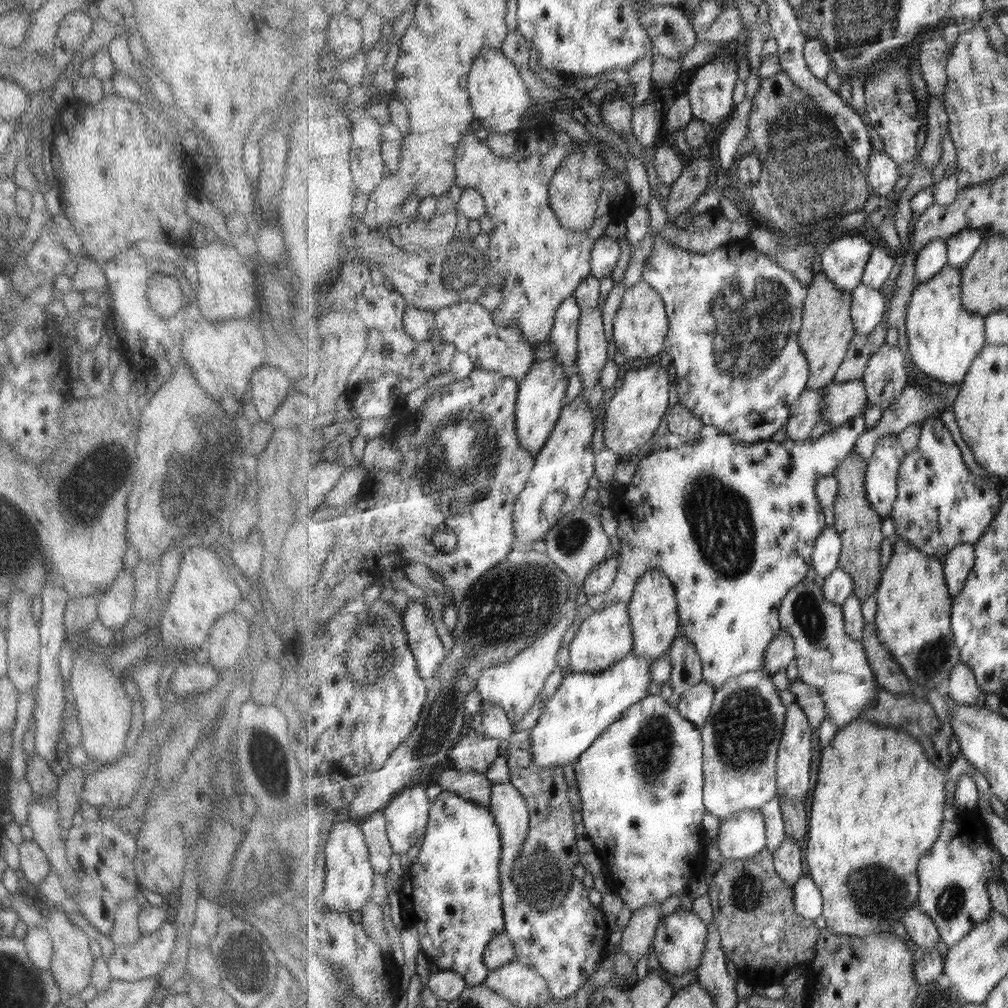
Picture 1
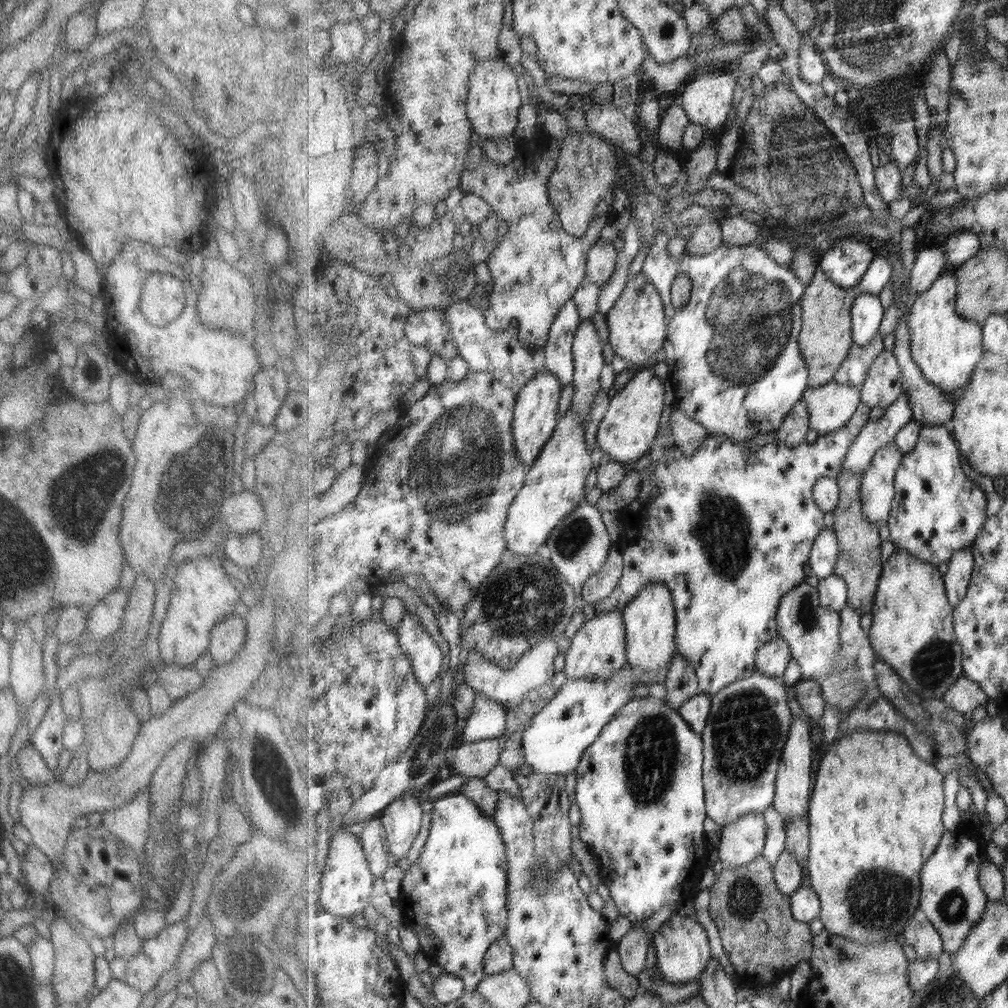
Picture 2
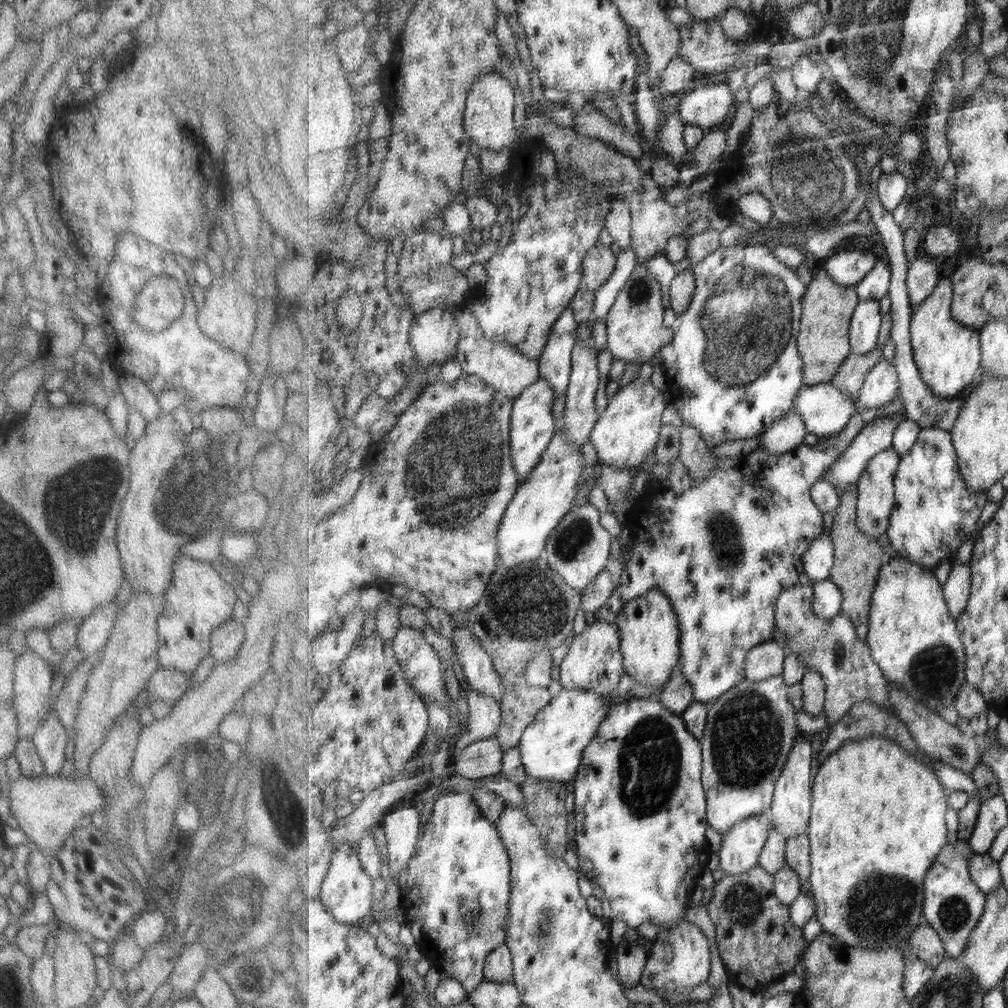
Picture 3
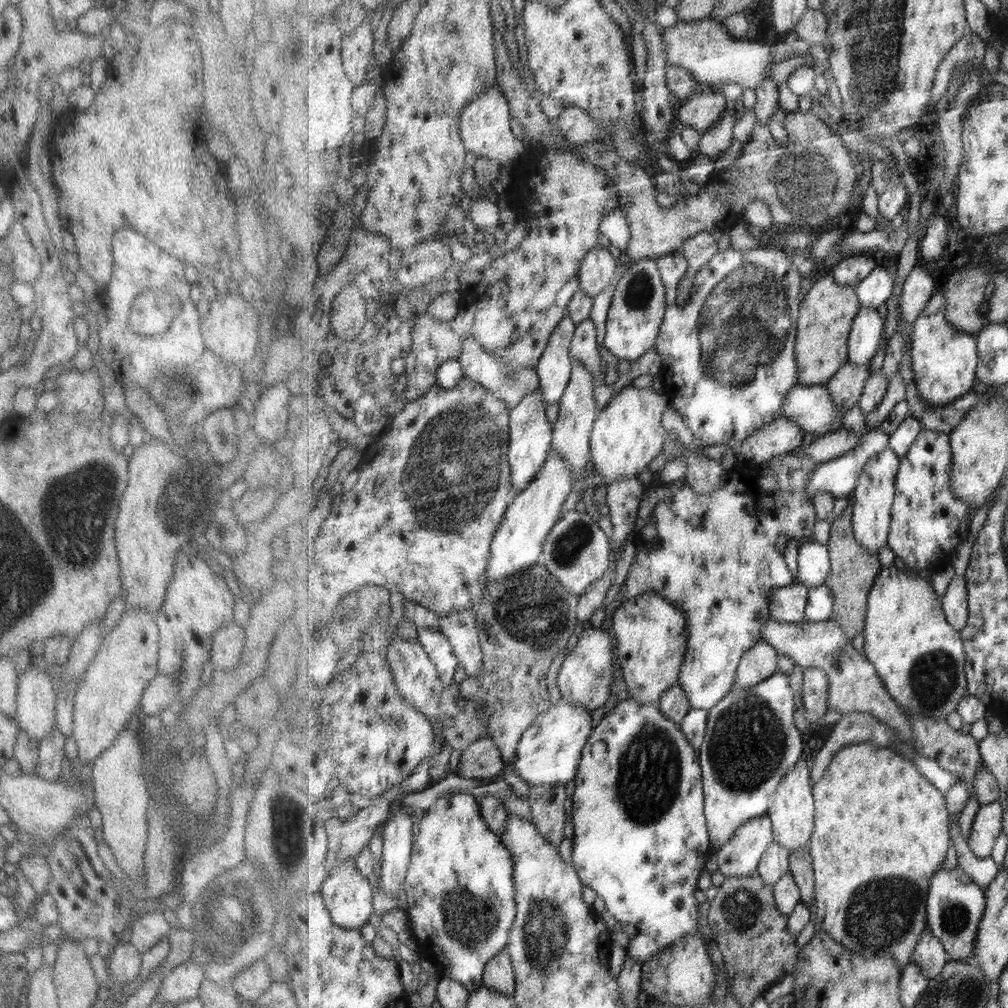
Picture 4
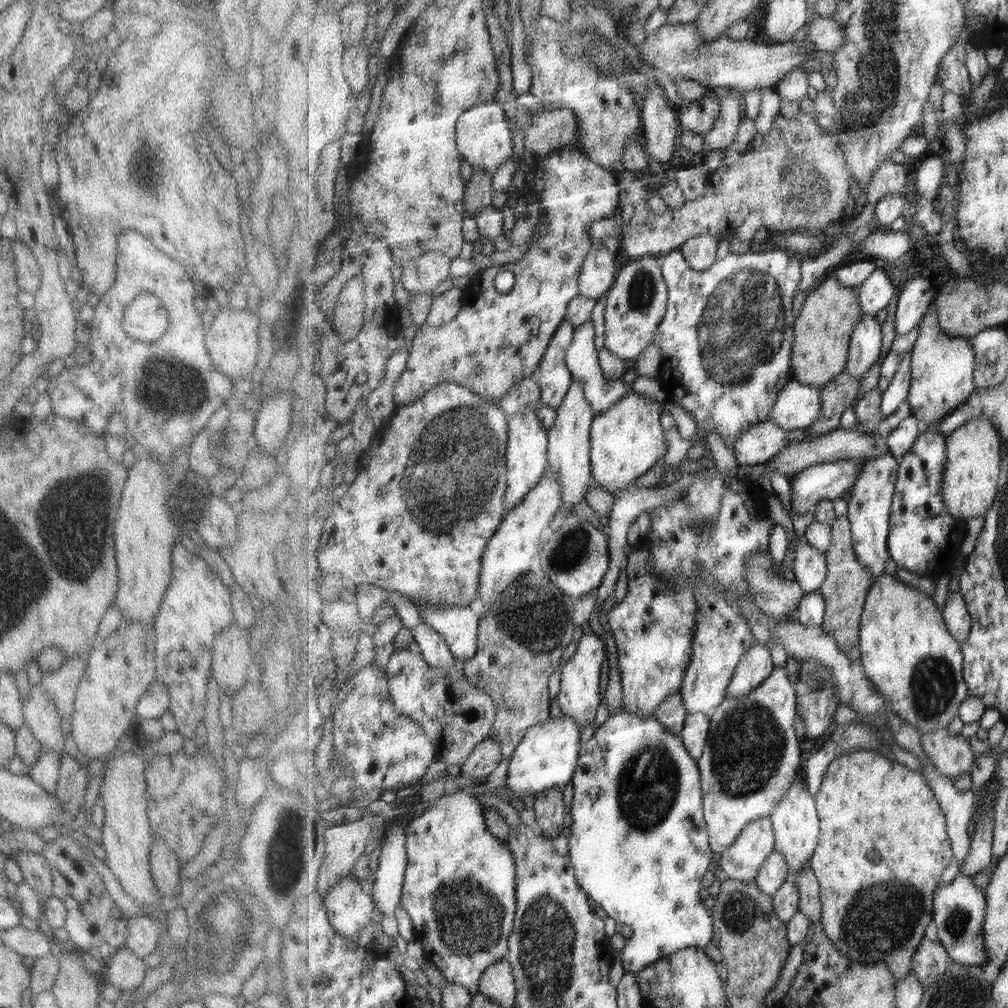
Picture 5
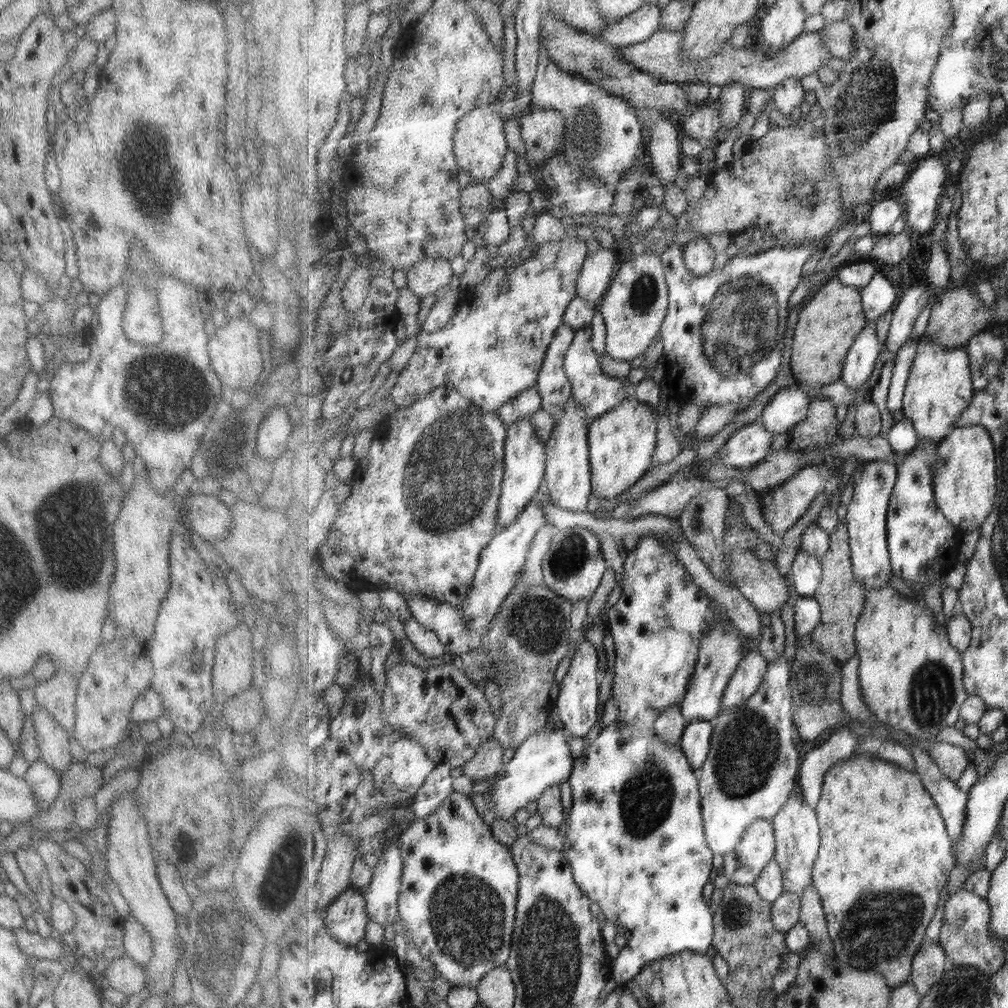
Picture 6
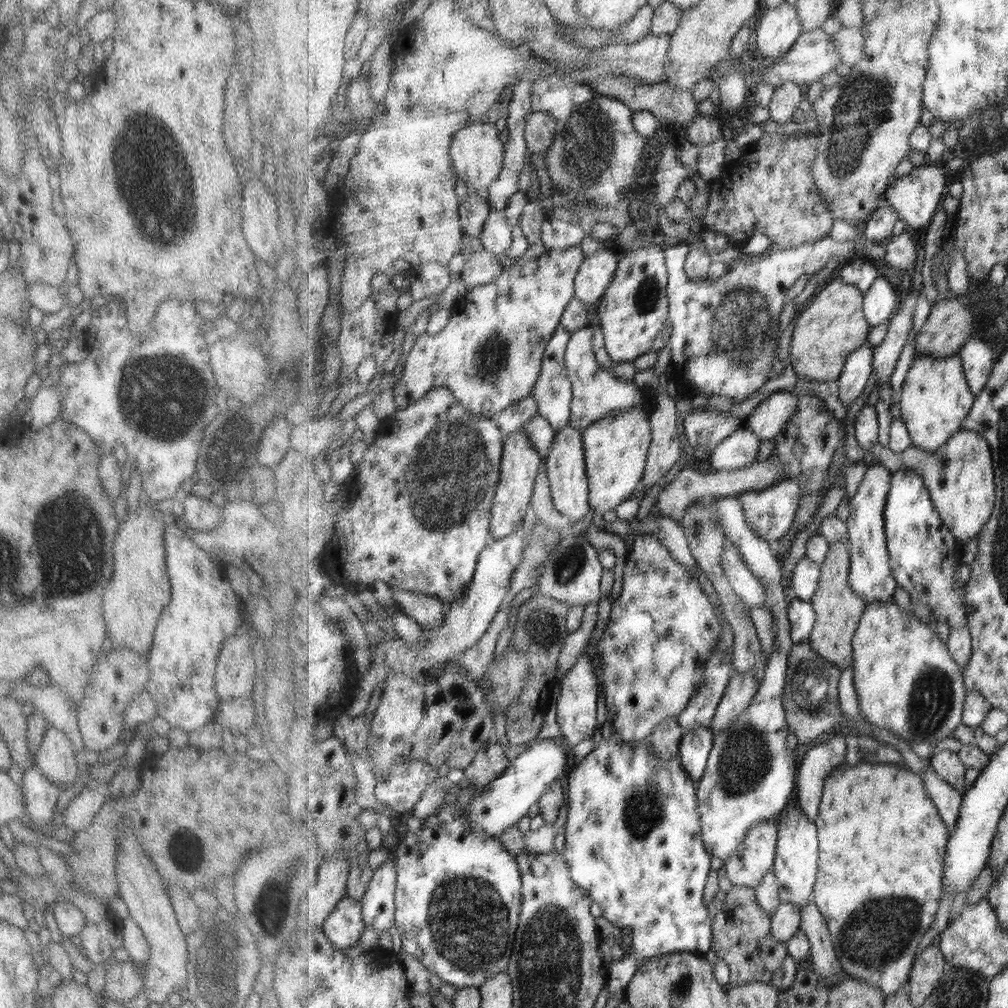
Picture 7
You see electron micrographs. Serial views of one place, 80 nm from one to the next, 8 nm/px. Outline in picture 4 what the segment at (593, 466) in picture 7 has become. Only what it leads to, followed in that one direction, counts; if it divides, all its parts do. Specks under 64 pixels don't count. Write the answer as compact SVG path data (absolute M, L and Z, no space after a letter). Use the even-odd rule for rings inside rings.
M631 382L610 401L607 408L601 409L590 442L594 470L604 478L605 484L618 478L647 475L649 464L665 450L668 431L663 428L661 418L671 404L668 393L637 388Z

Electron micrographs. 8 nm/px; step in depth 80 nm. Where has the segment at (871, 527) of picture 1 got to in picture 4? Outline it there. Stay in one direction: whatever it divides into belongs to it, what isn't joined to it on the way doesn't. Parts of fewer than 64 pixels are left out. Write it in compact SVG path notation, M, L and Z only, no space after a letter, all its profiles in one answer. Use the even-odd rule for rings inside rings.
M849 496L847 499L849 501L847 507L838 517L831 519L832 533L828 547L832 567L826 585L834 596L833 614L830 620L834 620L840 628L844 628L843 632L853 641L858 634L864 632L868 616L868 596L873 585L876 584L877 575L882 571L882 568L877 552L869 552L856 539L852 525L854 498Z

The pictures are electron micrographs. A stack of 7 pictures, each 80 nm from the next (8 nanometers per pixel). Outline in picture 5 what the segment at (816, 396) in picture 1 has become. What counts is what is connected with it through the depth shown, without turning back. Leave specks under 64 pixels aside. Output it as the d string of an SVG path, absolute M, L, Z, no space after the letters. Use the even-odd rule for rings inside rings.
M774 420L750 426L738 439L733 448L738 465L769 463L787 446L787 434Z

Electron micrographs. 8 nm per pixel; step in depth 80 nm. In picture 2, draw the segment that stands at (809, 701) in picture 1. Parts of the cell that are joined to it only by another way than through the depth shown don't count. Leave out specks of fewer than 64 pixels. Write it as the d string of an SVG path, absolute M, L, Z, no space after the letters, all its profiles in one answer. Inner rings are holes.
M802 679L791 691L795 694L802 710L811 719L813 726L817 725L827 708L819 681Z

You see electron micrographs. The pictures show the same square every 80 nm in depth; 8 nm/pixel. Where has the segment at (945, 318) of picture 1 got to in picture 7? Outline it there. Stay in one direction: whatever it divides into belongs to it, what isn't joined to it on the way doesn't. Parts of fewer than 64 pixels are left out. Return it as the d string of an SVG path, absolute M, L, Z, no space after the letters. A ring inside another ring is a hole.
M960 353L947 358L931 356L930 354L922 354L915 357L913 366L909 369L900 392L901 417L909 429L912 446L916 446L927 453L937 452L941 446L948 444L955 433L964 428L964 422L969 413L972 412L972 406L975 401L976 394L973 394L970 389Z

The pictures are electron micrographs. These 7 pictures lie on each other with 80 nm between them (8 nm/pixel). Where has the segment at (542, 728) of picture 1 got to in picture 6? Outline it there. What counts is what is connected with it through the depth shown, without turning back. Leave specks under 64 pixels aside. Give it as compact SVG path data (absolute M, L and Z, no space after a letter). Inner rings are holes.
M547 726L547 729L533 734L529 741L515 749L514 756L506 764L504 777L492 786L491 798L495 803L493 819L502 818L505 821L513 819L519 810L529 806L529 802L533 800L538 802L549 787L569 780L576 760L573 759L567 742L573 739L573 736L565 728L560 730L555 729L555 726L548 728Z

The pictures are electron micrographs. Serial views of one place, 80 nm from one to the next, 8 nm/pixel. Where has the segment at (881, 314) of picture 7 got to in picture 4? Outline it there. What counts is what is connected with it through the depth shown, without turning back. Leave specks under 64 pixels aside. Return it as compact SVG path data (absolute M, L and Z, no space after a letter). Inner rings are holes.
M881 264L856 286L860 303L865 308L879 308L893 296L893 270Z

